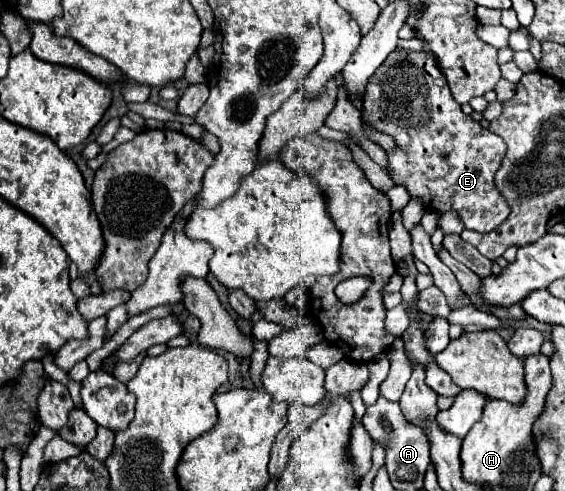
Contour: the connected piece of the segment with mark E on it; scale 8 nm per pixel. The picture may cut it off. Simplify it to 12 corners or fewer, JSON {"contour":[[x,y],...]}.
{"contour":[[393,51],[363,117],[393,183],[465,229],[509,215],[507,147],[461,111],[433,53]]}

